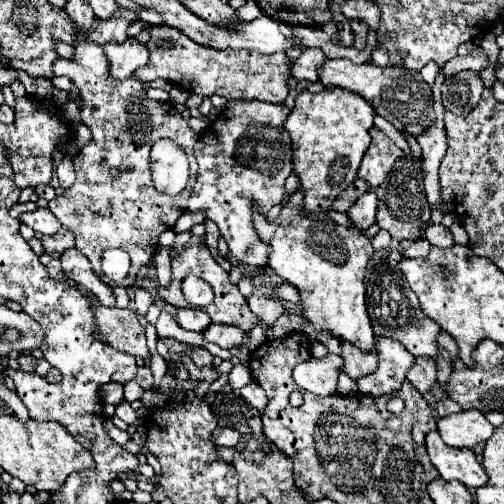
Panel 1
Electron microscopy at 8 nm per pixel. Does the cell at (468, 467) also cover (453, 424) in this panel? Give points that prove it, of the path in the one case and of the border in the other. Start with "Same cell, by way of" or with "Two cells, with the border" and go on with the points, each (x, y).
Two cells, with the border (437, 430), (446, 445), (453, 448), (473, 449)

